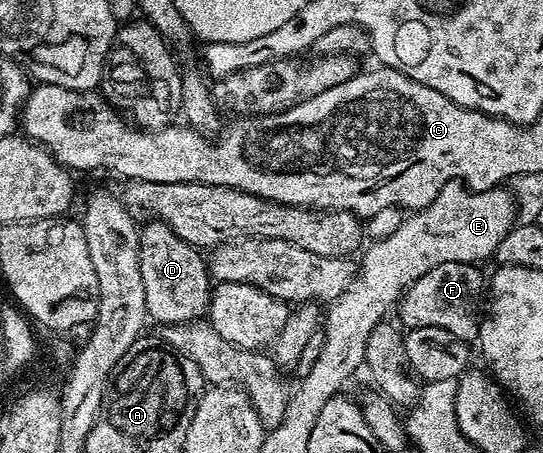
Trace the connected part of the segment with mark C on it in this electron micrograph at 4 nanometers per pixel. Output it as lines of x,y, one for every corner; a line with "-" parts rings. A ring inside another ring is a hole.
375,66
375,71
363,70
352,81
344,81
344,85
336,85
332,89
324,89
324,93
316,93
316,97
308,97
308,101
300,101
300,105
292,105
292,109
281,111
275,115
255,115
253,117
238,117
228,122
221,128
225,138
221,139
220,147
210,149
207,147
207,139
187,125
169,125
162,130
147,133
138,127
131,125
125,118
120,117
119,112
104,101
103,96
97,90
73,91
64,89
60,85
51,83
38,83
31,90
26,102
22,104
20,112
20,127
27,139
33,140
39,146
46,148
55,162
62,167
74,171
98,171
103,167
106,171
115,171
123,175
126,181
152,181
153,183
211,183
221,187
235,187
241,191
247,191
253,195
259,195
262,199
270,199
274,203
286,203
290,207
304,207
316,211
348,211
359,217
369,217
380,213
380,209
396,207
413,213
427,207
438,196
440,189
444,189
446,183
461,181
471,191
491,191
492,188
505,184
514,176
526,171
524,165
524,137
527,128
515,125
507,119
495,119
492,115
485,115
483,111
473,111
467,107
456,105
442,93
436,93
436,89
428,89
428,85
420,85
418,81
412,81
404,73
394,71
390,67

